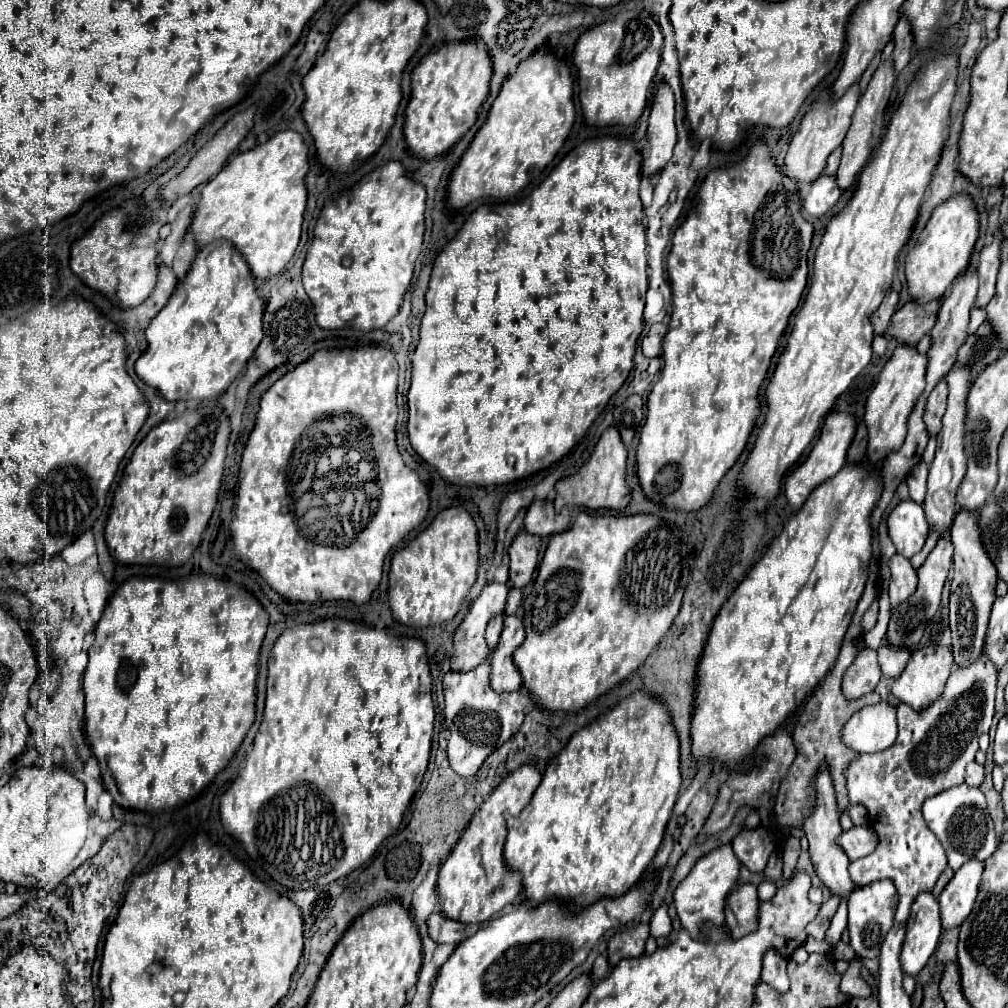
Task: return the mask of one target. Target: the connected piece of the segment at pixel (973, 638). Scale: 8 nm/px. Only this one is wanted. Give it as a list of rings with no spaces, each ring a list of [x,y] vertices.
[[[957,511],[951,537],[955,545],[953,555],[953,579],[951,579],[951,599],[949,599],[949,623],[953,637],[953,657],[959,667],[971,665],[983,651],[985,631],[989,623],[989,613],[995,601],[995,581],[997,571],[991,563],[987,551],[983,551],[983,541],[979,539],[979,517],[977,511]]]

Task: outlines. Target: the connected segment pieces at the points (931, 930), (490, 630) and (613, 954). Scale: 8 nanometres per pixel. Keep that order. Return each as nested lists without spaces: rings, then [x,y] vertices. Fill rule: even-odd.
[[[931,893],[919,895],[907,919],[907,937],[901,951],[901,969],[905,973],[915,977],[927,965],[939,943],[941,931],[939,901]]]
[[[503,615],[493,617],[493,619],[489,621],[489,625],[487,625],[487,635],[485,635],[485,639],[487,639],[487,647],[489,647],[491,651],[495,649],[495,643],[499,643],[501,629],[503,629]]]
[[[637,923],[617,931],[609,941],[607,949],[609,963],[617,965],[621,959],[643,955],[647,939],[649,939],[649,923]]]

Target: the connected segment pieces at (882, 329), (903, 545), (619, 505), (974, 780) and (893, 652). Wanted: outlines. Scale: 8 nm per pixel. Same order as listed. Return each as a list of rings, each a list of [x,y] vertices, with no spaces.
[[[889,291],[885,295],[883,303],[879,305],[879,309],[873,313],[873,319],[871,319],[877,335],[887,335],[887,331],[891,327],[891,319],[897,311],[897,305],[899,305],[899,295],[895,291]]]
[[[911,499],[897,503],[887,517],[889,537],[903,557],[911,559],[921,551],[929,537],[929,525],[923,515],[923,507]]]
[[[607,427],[593,447],[587,463],[571,477],[563,477],[557,481],[557,497],[555,509],[561,509],[561,499],[565,505],[581,505],[587,509],[625,509],[631,501],[631,489],[627,483],[627,449],[621,441],[621,435],[615,427]]]
[[[975,761],[969,763],[967,769],[965,769],[965,783],[969,787],[979,787],[981,781],[983,781],[983,765],[979,765]]]
[[[883,639],[881,647],[877,649],[877,655],[879,655],[879,667],[883,671],[885,677],[899,677],[909,661],[909,655],[911,651],[905,649],[905,647],[895,647],[895,645],[889,645],[887,639]]]

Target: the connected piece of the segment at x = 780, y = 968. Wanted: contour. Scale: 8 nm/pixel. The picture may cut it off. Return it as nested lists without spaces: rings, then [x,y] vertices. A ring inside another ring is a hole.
[[[767,951],[767,955],[763,957],[761,981],[767,983],[769,987],[777,989],[779,993],[785,993],[787,987],[789,987],[789,979],[787,979],[785,967],[787,967],[787,959],[777,955],[775,951]]]

